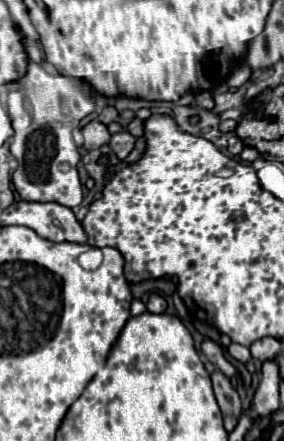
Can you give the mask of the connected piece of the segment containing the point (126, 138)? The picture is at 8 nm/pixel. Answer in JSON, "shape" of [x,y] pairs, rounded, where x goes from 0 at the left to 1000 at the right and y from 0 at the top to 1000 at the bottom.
{"shape":[[[437,295],[437,299],[415,299],[415,304],[394,308],[394,317],[387,317],[387,336],[394,336],[394,345],[401,345],[423,363],[437,363],[437,358],[465,345],[472,322],[479,322],[479,313],[472,313],[458,299]]]}

